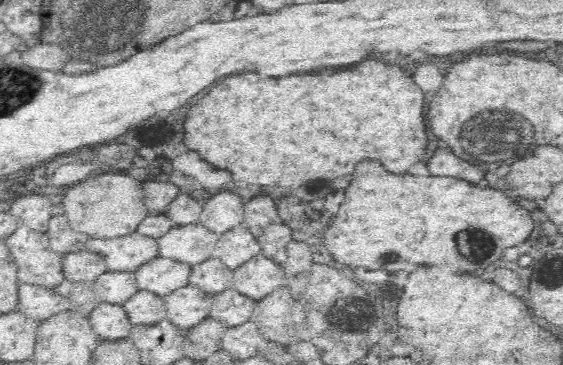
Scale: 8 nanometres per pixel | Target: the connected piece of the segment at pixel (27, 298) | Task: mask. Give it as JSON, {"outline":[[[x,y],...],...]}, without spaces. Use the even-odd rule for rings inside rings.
{"outline":[[[19,283],[17,297],[16,310],[38,321],[66,311],[70,304],[68,297],[56,293],[54,288],[44,288],[34,284],[30,286],[30,284]]]}

